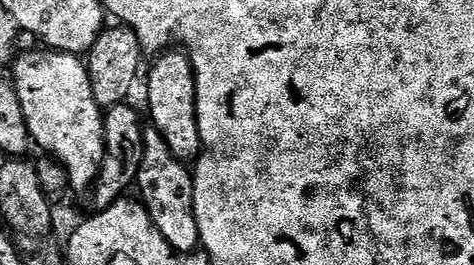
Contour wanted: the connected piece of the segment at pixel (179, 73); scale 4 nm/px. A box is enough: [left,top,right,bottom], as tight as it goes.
[146,48,202,164]

